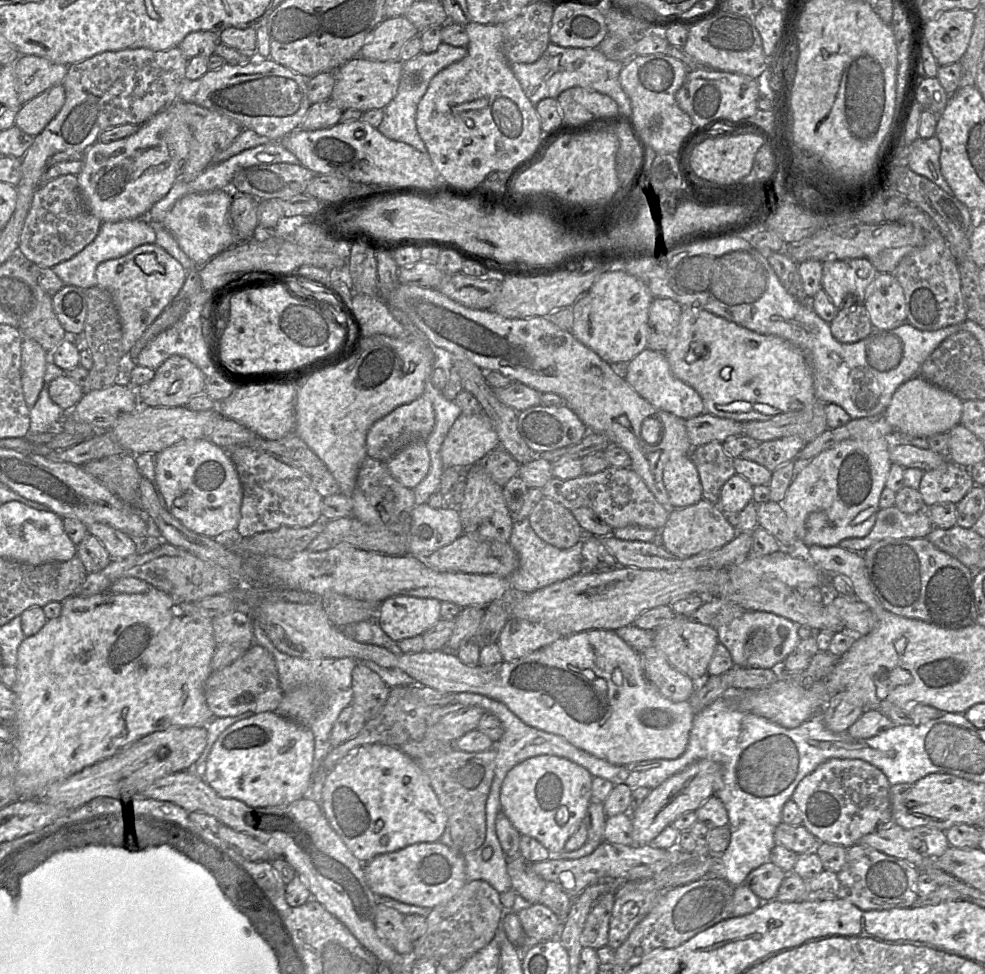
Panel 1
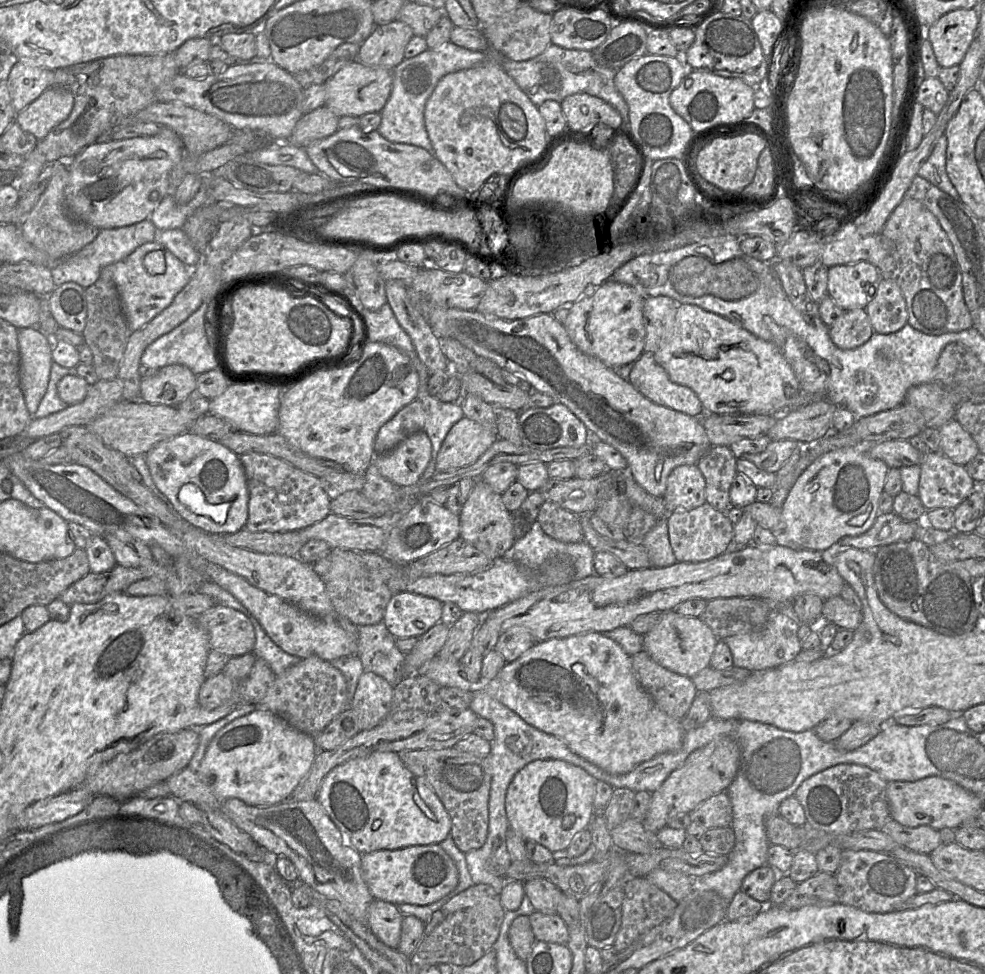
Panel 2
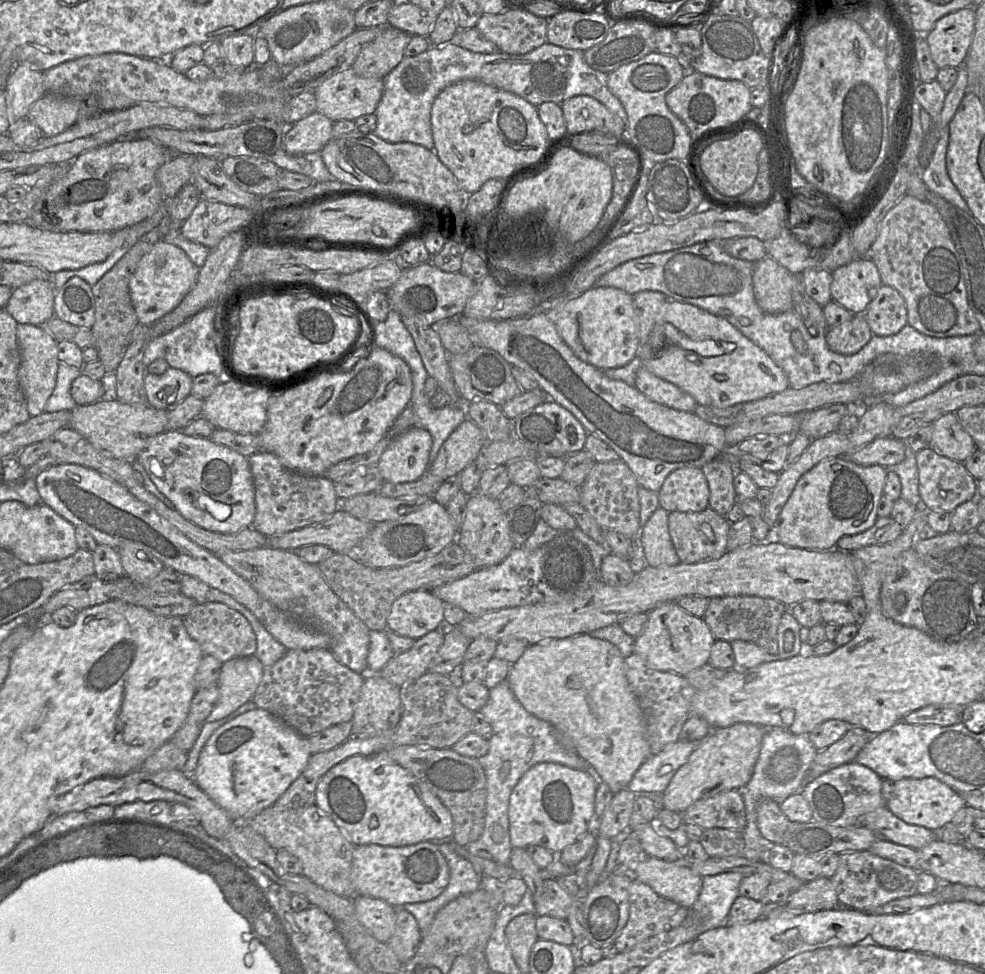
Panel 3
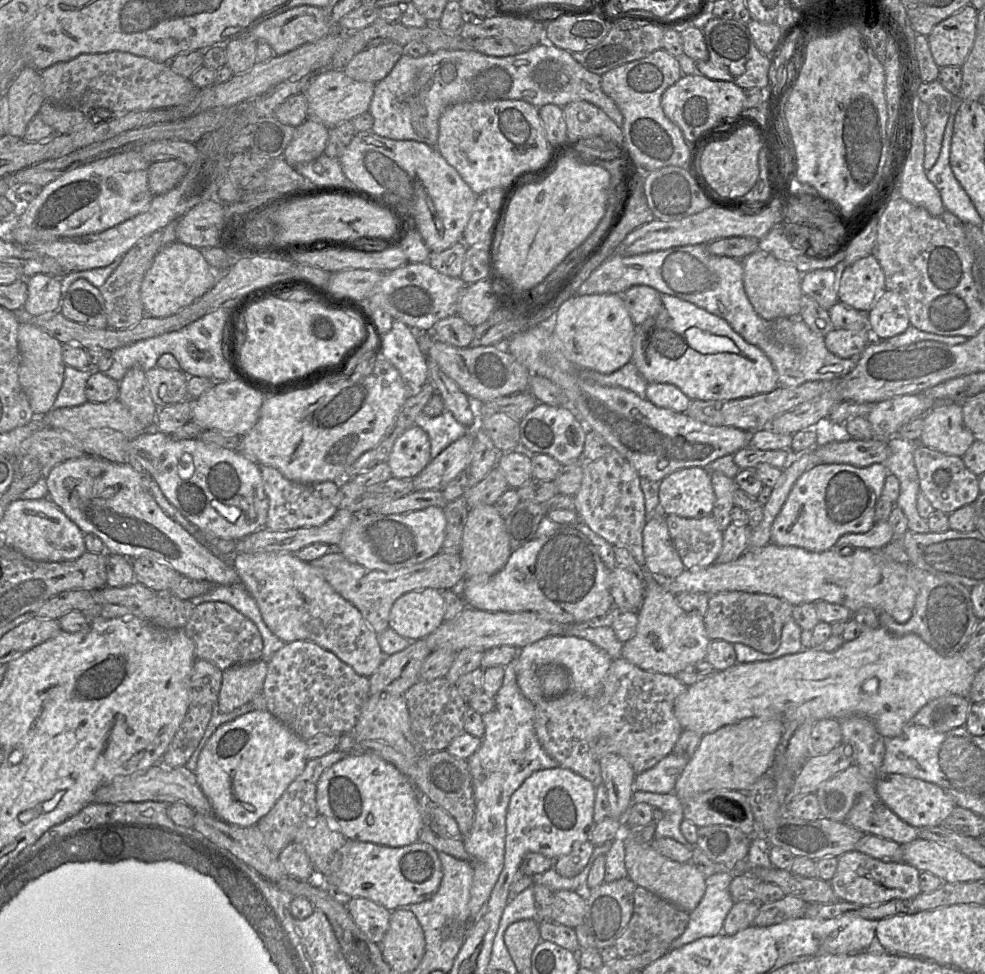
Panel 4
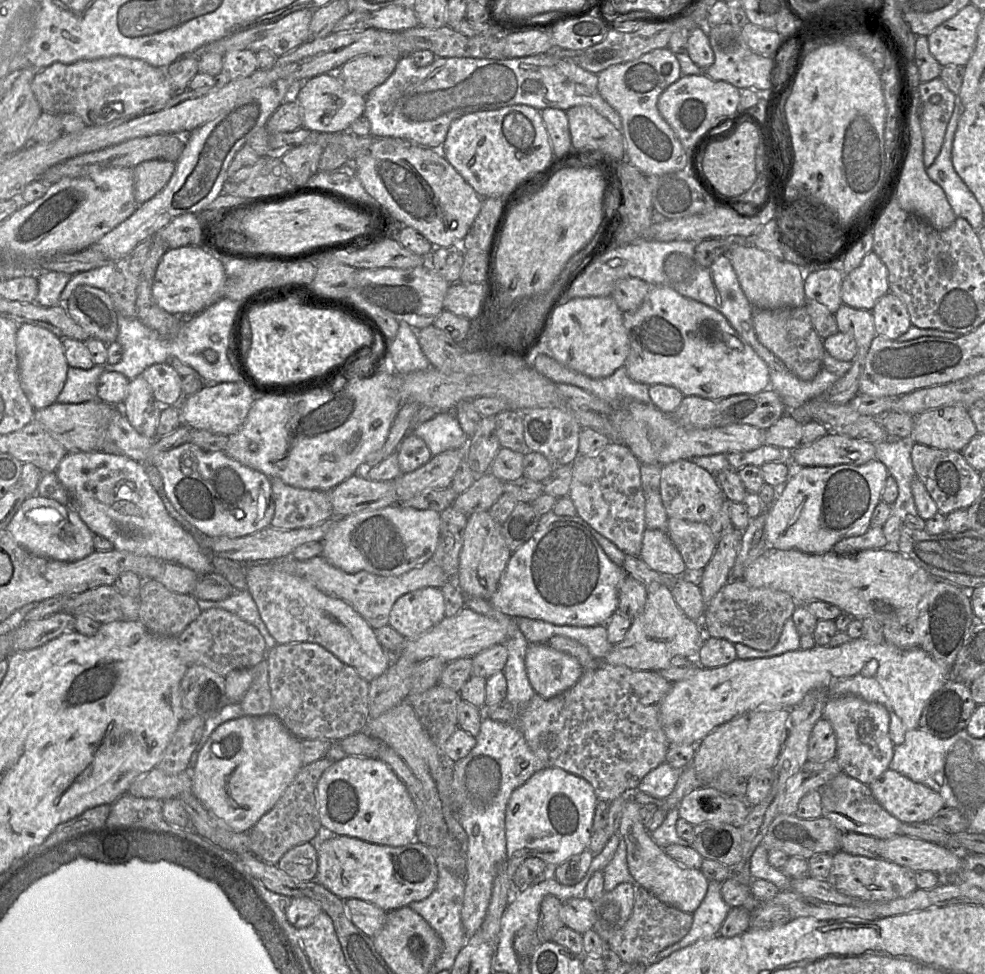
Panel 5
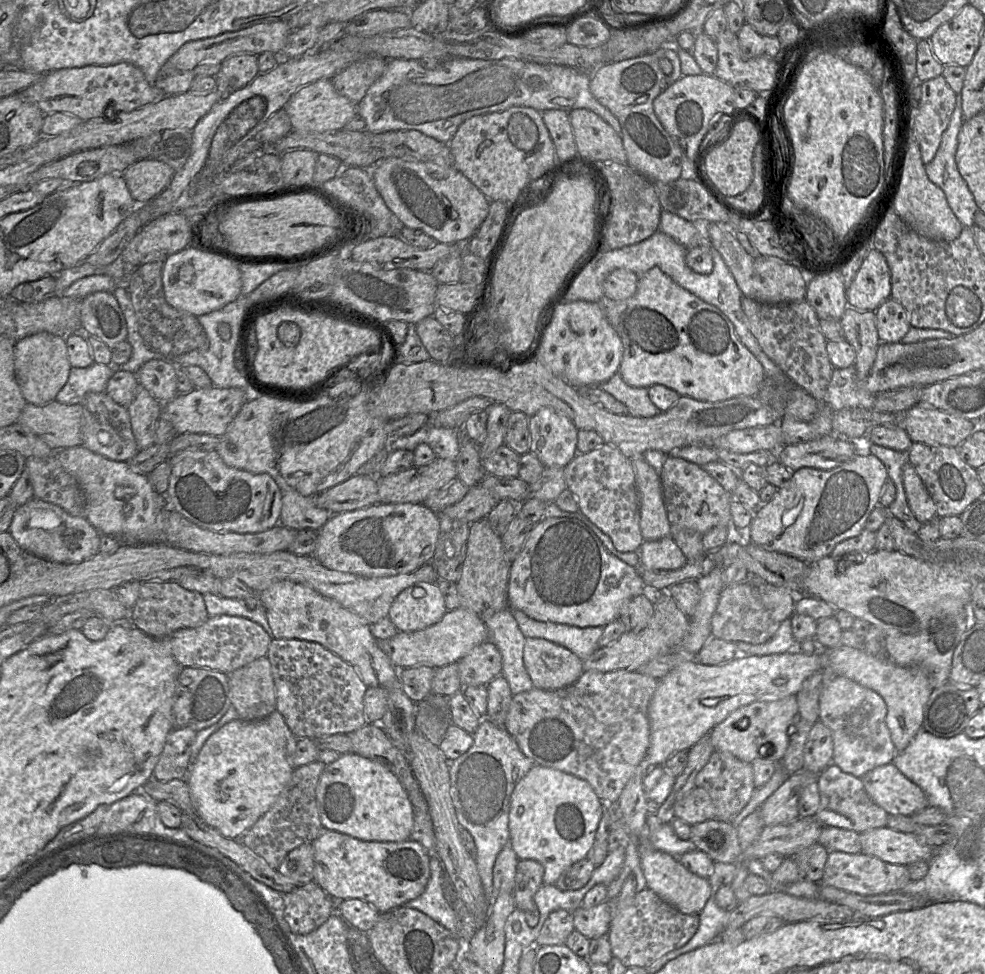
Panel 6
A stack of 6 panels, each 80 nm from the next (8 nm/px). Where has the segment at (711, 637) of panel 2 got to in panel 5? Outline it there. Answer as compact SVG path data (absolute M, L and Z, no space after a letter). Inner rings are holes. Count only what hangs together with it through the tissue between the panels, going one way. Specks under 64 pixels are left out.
M650 584L647 592L643 611L632 620L624 639L612 646L602 663L625 666L632 670L658 672L670 667L672 658L676 656L696 657L705 639L701 622L685 615L677 605L670 587Z

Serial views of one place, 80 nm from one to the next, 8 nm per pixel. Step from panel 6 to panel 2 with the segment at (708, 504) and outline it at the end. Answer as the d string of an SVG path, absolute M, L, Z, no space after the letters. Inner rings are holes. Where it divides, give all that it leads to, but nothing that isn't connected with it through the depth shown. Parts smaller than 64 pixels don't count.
M696 464L681 465L672 470L663 501L667 514L675 510L692 510L706 502L705 479Z

